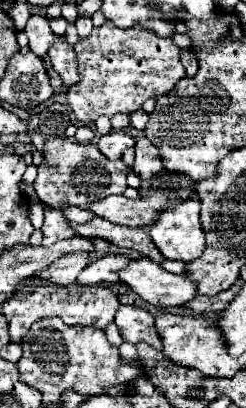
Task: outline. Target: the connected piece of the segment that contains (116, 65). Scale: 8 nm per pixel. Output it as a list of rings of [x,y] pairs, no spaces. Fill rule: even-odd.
[[[106,20],[100,28],[94,28],[92,36],[78,40],[74,52],[78,58],[80,82],[66,92],[66,98],[76,120],[86,124],[94,122],[100,114],[132,114],[140,110],[144,100],[170,94],[176,82],[186,76],[180,62],[180,48],[174,40],[158,38],[140,26],[120,30]]]

